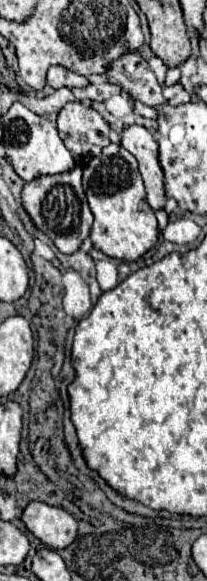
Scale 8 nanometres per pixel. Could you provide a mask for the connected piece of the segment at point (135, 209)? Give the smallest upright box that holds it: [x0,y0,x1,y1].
[83,143,157,261]

